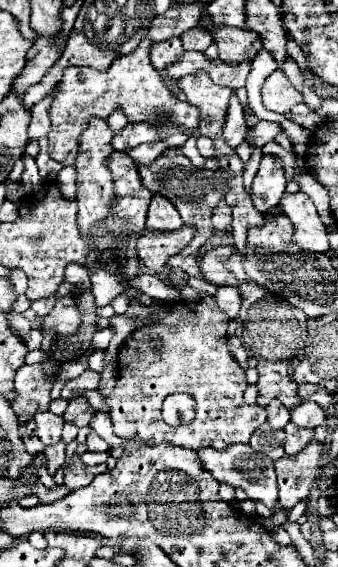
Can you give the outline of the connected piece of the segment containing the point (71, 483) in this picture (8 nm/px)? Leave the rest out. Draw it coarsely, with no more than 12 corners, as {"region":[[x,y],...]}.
{"region":[[81,460],[65,468],[65,486],[79,490],[89,486],[97,474],[107,470],[105,464],[87,466]]}

